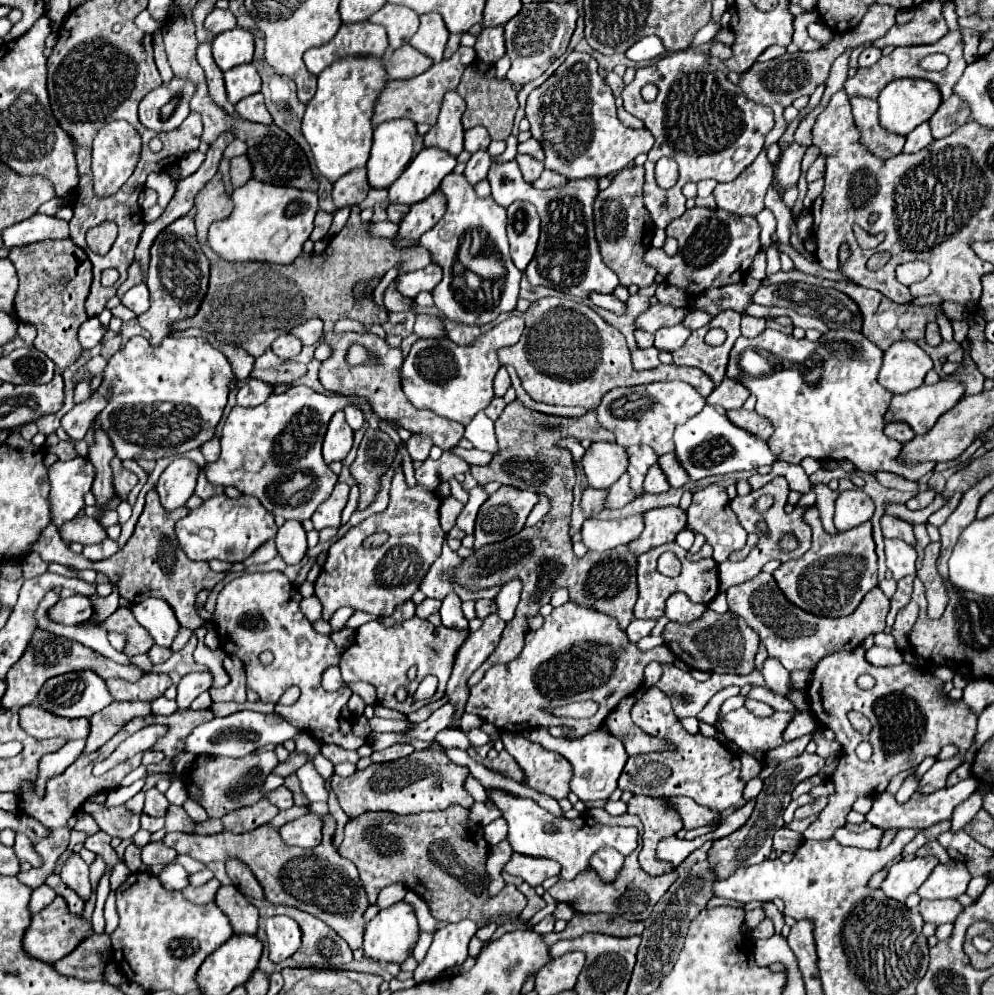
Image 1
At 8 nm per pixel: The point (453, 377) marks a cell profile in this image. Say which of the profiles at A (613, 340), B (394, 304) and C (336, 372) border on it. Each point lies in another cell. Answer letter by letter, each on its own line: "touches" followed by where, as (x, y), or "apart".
A: touches (513, 342)
B: apart
C: touches (423, 408)

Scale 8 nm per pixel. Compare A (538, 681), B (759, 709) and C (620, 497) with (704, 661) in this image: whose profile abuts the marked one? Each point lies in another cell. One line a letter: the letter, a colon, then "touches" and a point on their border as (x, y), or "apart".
A: touches (670, 650)
B: apart
C: apart

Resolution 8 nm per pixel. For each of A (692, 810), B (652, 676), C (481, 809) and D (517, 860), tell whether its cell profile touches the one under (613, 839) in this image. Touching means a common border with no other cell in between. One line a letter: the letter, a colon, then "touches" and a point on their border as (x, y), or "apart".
A: apart
B: apart
C: touches (497, 805)
D: touches (541, 856)

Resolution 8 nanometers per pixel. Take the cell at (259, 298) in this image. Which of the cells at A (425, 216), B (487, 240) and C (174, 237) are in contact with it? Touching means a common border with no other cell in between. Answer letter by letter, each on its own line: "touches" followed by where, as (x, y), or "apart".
A: touches (402, 247)
B: touches (426, 248)
C: touches (208, 275)

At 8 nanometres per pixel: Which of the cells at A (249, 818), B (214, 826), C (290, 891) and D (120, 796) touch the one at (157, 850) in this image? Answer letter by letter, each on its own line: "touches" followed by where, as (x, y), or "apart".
A: apart
B: apart
C: touches (169, 846)
D: apart

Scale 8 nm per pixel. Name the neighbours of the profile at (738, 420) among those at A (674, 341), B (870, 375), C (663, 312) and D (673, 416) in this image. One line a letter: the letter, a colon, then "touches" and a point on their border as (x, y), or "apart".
A: apart
B: touches (768, 420)
C: apart
D: apart

